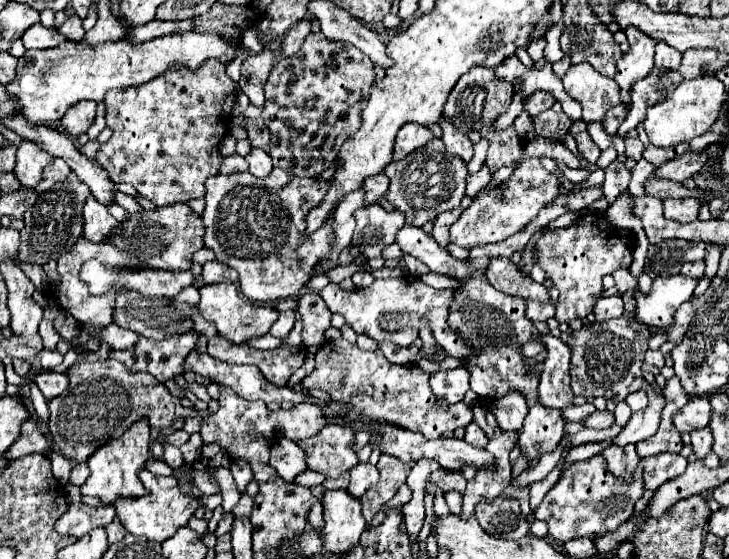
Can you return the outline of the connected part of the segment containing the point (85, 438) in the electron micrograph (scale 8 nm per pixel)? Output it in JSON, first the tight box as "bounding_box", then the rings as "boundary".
{"bounding_box":[48,360,212,462],"boundary":[[[118,360],[72,364],[66,374],[70,376],[68,390],[48,402],[48,430],[56,450],[60,450],[72,462],[86,462],[98,446],[118,438],[134,420],[142,416],[150,418],[150,426],[168,428],[174,420],[190,418],[196,414],[212,414],[208,408],[184,408],[180,398],[172,396],[162,382],[154,380],[154,376],[148,372],[130,372]]]}

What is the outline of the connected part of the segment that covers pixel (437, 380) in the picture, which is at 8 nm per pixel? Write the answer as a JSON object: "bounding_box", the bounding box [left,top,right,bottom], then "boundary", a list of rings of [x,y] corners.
{"bounding_box":[430,368,470,404],"boundary":[[[464,368],[440,370],[430,374],[430,388],[436,400],[442,400],[446,404],[456,404],[464,398],[468,390],[468,378],[470,374]]]}

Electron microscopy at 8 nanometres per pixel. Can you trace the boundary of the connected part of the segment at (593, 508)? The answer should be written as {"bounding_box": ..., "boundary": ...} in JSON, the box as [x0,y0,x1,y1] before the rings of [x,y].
{"bounding_box":[534,456,644,540],"boundary":[[[594,456],[584,462],[576,462],[568,468],[558,484],[544,496],[544,500],[534,510],[534,518],[548,524],[548,534],[556,540],[572,540],[590,534],[604,534],[616,530],[634,514],[634,502],[644,492],[642,474],[634,476],[632,484],[606,472],[606,462],[602,456]]]}

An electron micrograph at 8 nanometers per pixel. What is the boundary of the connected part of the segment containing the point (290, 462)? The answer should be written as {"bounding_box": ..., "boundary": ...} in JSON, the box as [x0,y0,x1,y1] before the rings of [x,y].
{"bounding_box":[270,438,306,482],"boundary":[[[280,438],[274,440],[272,452],[270,452],[270,466],[284,478],[286,482],[292,482],[298,474],[306,472],[306,452],[298,448],[296,442]]]}

